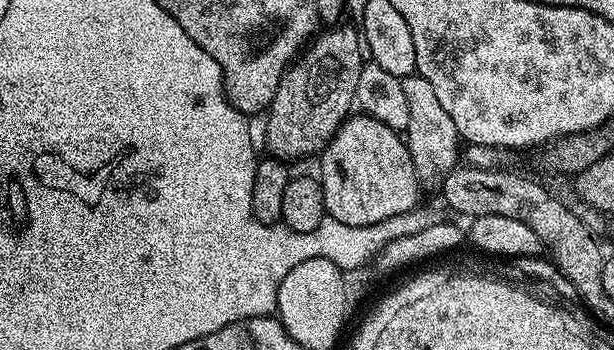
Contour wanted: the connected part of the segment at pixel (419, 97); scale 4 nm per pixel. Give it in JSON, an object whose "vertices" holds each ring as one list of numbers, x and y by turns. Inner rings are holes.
{"vertices":[[419,75,406,76,403,79,403,94,407,97,407,106,411,109,411,122,407,122,407,130,403,139,409,146,409,153,415,162,417,178,422,185,440,185,447,173,452,172,459,164,459,153,463,144,455,130,455,122,447,115,447,110,439,102,431,82]]}

